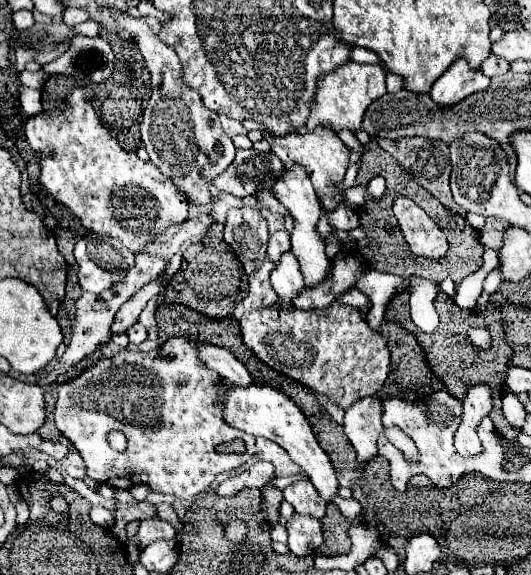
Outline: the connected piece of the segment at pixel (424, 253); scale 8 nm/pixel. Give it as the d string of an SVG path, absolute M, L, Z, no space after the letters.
M409 201L409 205L405 205L405 219L397 217L397 221L413 255L433 261L443 259L447 255L449 245L445 233L433 223L433 219L421 207L417 215L415 203Z

